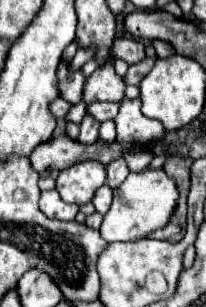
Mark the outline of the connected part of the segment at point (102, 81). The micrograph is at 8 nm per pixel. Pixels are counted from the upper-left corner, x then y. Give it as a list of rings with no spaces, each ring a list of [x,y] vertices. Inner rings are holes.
[[[106,63],[98,67],[90,77],[86,77],[86,89],[82,91],[82,101],[86,105],[94,101],[122,101],[124,99],[124,79],[116,75],[114,65]]]

